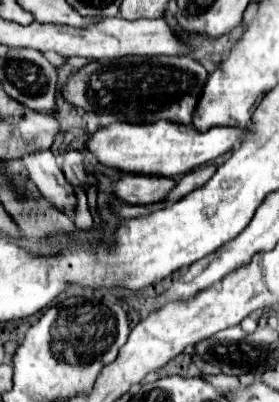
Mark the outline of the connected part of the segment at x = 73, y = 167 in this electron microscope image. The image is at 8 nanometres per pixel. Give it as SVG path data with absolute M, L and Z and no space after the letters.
M68 150L64 156L62 156L62 172L66 176L66 180L72 184L72 186L88 186L90 182L96 182L92 176L86 174L84 166L82 166L82 156L80 152L76 150Z

